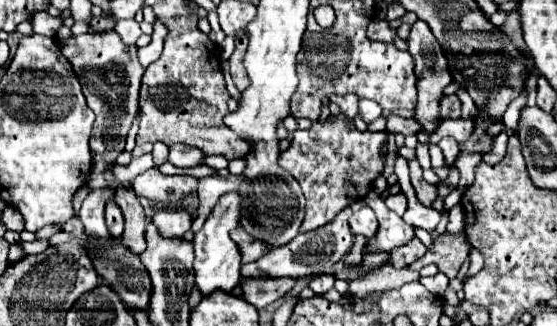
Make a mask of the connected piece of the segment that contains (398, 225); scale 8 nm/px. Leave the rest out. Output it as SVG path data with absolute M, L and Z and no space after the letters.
M375 189L367 191L363 201L375 211L375 215L379 219L377 237L367 241L367 243L371 243L371 247L379 247L379 251L381 249L383 251L393 251L395 247L401 247L401 245L409 243L415 237L415 229L411 225L407 225L399 215L389 211L385 207L381 195L375 193Z

